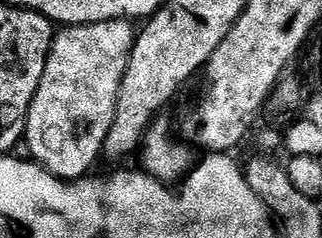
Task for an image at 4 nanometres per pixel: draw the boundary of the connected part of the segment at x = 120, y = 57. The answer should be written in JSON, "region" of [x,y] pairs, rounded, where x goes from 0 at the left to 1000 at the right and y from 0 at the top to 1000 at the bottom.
{"region":[[[398,84],[205,109],[171,147],[137,277],[137,328],[124,328],[124,361],[93,433],[75,576],[78,618],[93,618],[90,651],[165,739],[193,756],[252,756],[276,727],[267,718],[311,672],[335,546],[348,546],[360,429],[416,206],[419,147],[419,105]]]}

